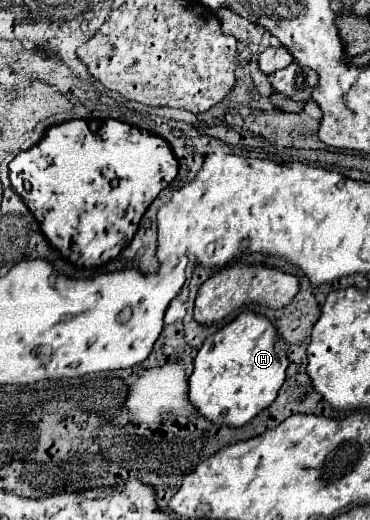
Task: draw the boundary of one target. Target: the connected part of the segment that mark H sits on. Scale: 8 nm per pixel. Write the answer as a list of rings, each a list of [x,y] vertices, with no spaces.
[[[241,312],[199,348],[189,378],[189,400],[205,420],[241,428],[273,404],[285,382],[287,366],[287,344],[275,326],[265,316]]]

